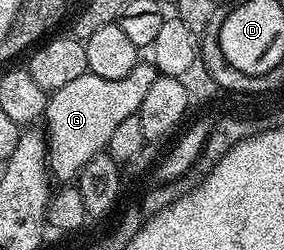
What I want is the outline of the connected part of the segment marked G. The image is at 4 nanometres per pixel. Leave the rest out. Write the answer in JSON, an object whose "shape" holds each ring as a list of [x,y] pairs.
{"shape":[[[141,60],[131,72],[127,72],[127,76],[123,76],[123,80],[103,80],[103,76],[86,72],[79,76],[79,80],[71,80],[71,84],[63,84],[63,88],[52,91],[43,115],[50,175],[56,181],[58,178],[58,183],[72,183],[84,166],[108,147],[115,128],[140,111],[143,96],[147,96],[158,77],[156,68]]]}

